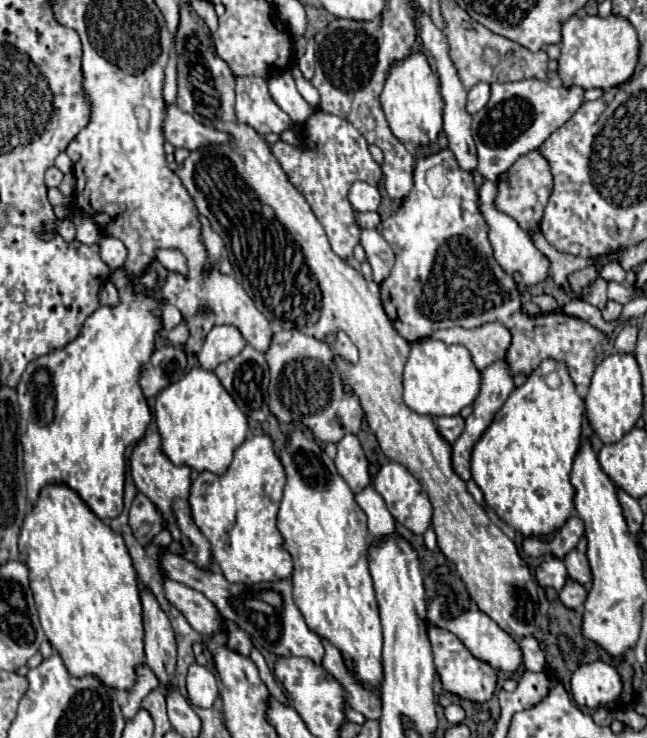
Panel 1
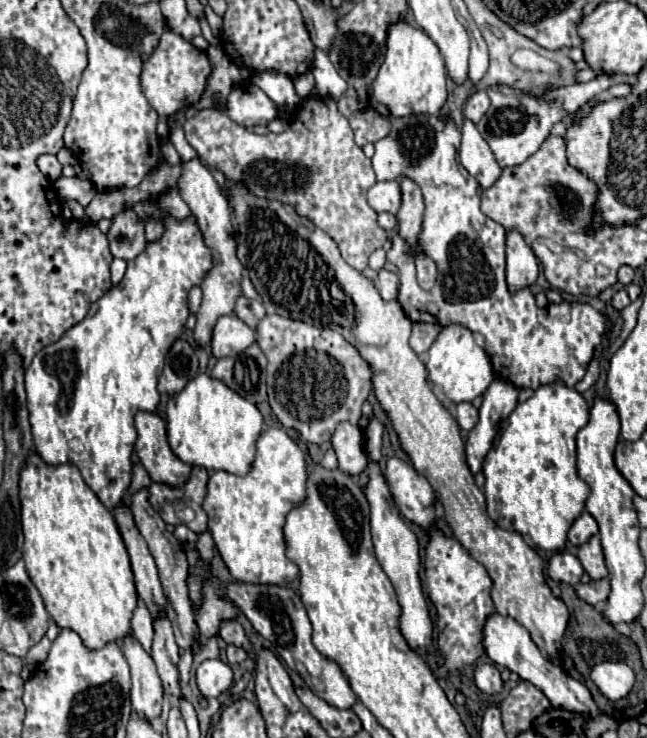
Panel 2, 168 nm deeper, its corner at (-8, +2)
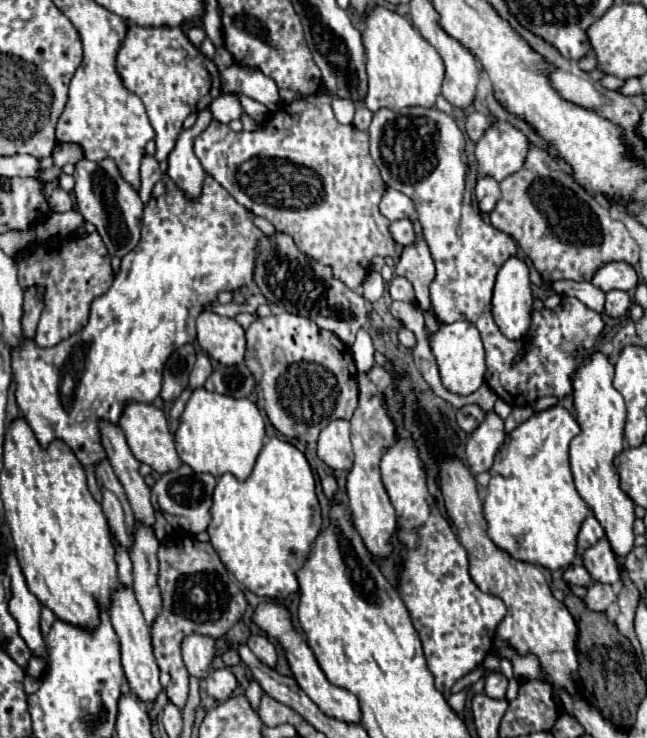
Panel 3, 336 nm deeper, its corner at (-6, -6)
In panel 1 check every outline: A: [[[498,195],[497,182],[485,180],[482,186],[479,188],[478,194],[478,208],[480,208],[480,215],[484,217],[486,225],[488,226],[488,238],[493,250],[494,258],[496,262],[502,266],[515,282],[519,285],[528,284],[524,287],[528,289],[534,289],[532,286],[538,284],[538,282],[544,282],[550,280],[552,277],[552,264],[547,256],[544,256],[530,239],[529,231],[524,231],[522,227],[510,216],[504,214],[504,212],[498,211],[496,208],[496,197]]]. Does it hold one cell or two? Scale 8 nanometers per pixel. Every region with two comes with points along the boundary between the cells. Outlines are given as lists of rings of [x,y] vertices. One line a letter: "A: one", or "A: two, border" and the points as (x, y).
A: one

